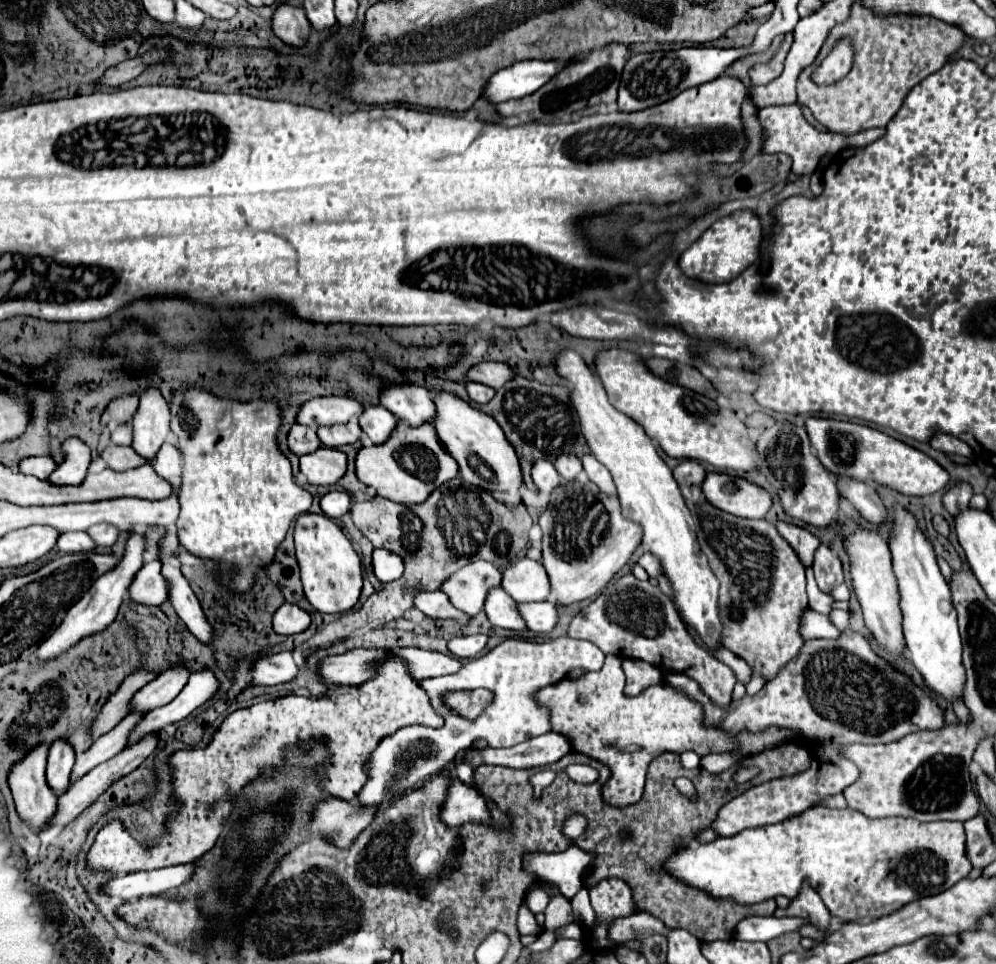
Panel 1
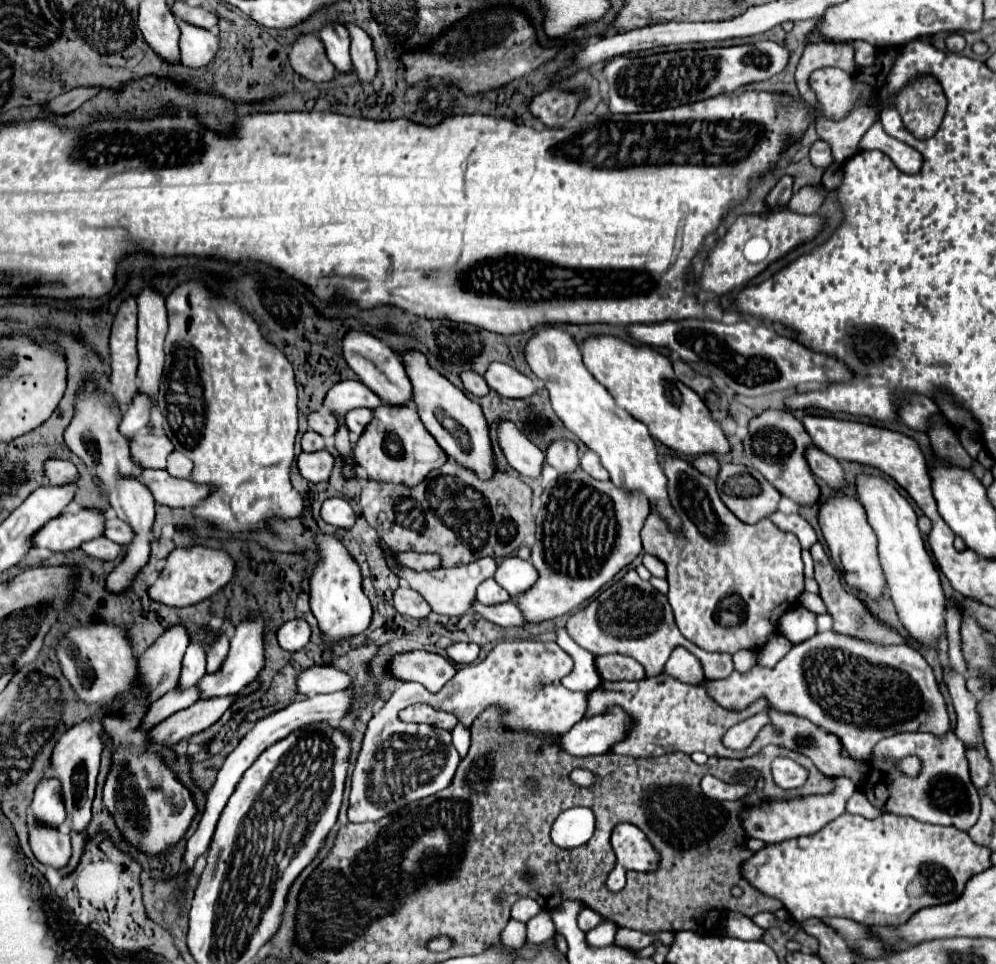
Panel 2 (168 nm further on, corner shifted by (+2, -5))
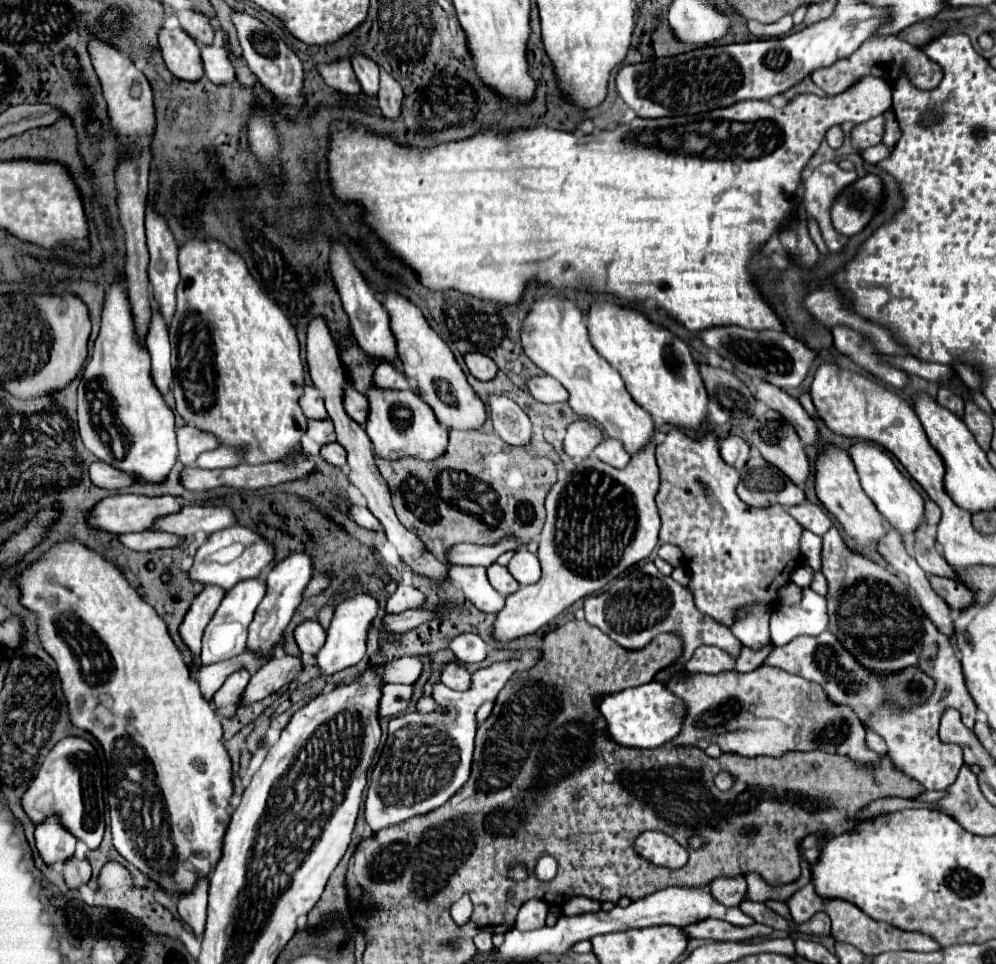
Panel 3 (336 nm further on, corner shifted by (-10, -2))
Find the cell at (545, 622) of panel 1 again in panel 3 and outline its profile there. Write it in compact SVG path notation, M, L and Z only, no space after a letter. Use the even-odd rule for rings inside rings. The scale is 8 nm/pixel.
M450 563L448 577L480 611L498 613L504 607L504 597L488 583L486 567L460 567Z

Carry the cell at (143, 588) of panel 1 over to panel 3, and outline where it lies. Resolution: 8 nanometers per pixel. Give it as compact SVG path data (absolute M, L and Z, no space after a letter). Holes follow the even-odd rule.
M236 525L212 533L212 537L204 545L200 545L194 557L194 565L190 569L190 579L200 581L204 585L220 585L222 589L230 591L236 583L258 577L262 569L272 563L272 559L274 559L274 545L270 541L266 541L262 535L258 535L248 527Z

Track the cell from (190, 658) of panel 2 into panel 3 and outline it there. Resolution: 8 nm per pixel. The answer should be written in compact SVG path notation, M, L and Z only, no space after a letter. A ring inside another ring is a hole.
M244 579L244 583L238 583L236 587L232 587L232 591L226 593L218 611L214 613L212 621L208 623L208 627L204 631L204 639L202 639L202 663L204 665L218 663L222 659L230 659L234 655L240 655L246 649L248 625L254 617L258 603L262 601L264 593L266 593L266 583L260 579Z

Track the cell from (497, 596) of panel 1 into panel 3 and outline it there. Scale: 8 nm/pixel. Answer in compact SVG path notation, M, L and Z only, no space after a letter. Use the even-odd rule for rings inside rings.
M492 563L488 567L488 579L490 579L490 585L502 595L510 595L520 587L516 579L510 575L510 571L498 563Z

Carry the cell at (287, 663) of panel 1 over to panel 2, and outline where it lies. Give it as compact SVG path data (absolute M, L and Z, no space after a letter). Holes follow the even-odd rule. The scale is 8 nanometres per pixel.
M310 666L296 676L296 690L306 696L336 692L350 686L348 674L330 666Z

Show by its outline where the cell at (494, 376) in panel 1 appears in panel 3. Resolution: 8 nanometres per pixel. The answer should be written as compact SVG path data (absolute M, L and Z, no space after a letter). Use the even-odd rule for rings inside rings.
M532 377L528 379L528 389L536 401L542 403L562 403L568 401L568 391L552 377Z

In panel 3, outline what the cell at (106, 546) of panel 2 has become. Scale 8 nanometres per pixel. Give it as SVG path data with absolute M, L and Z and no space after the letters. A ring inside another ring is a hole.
M140 531L140 533L124 533L120 541L134 551L152 551L152 549L174 549L184 543L184 537L172 535L166 531Z

